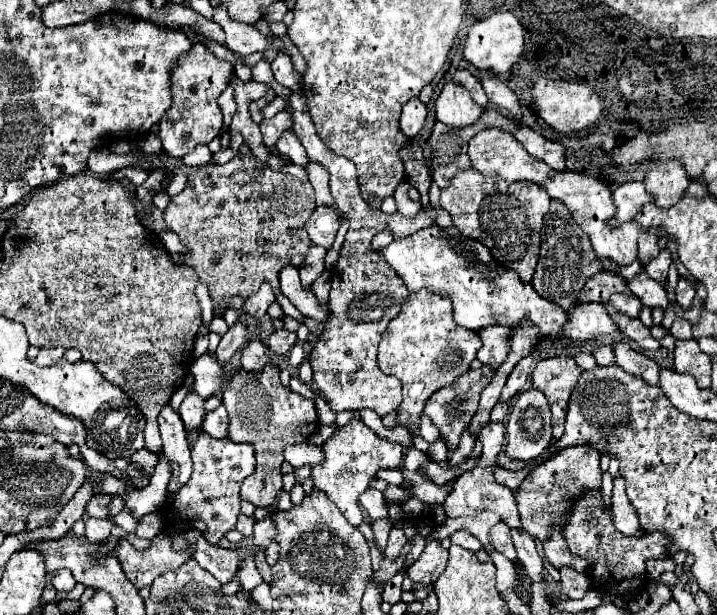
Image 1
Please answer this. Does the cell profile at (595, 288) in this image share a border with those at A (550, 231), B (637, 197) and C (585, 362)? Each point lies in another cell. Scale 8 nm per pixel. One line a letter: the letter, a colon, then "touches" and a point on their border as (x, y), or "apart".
A: touches (594, 275)
B: apart
C: apart

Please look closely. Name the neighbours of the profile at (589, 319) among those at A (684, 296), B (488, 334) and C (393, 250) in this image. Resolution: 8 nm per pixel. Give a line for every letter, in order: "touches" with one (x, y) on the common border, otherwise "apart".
A: apart
B: apart
C: touches (563, 325)

